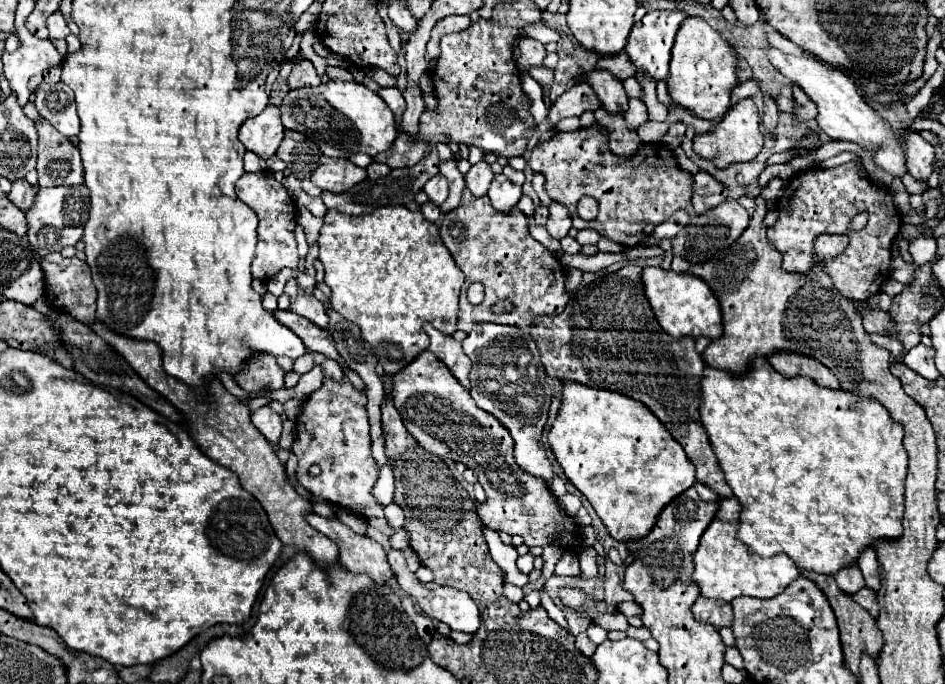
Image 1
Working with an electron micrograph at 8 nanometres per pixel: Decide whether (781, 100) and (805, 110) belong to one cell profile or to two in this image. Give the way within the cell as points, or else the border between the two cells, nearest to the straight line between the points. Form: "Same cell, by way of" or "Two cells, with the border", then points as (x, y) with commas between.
Two cells, with the border (793, 84), (792, 93), (795, 99), (795, 109), (793, 113)

